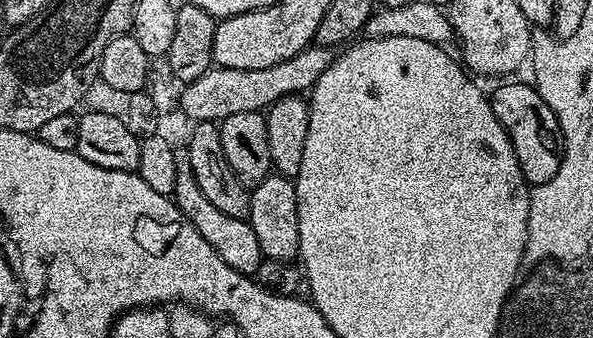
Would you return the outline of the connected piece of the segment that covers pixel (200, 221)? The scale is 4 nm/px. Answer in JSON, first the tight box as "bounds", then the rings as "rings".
{"bounds":[172,154,264,276],"rings":[[[185,154],[178,156],[178,177],[172,199],[184,214],[184,218],[188,218],[188,222],[192,222],[196,230],[204,234],[208,246],[212,246],[212,250],[216,250],[216,254],[220,254],[220,258],[224,258],[224,262],[232,266],[232,270],[245,276],[254,276],[257,273],[264,257],[260,250],[260,242],[256,239],[256,230],[252,230],[249,220],[228,218],[228,214],[216,210],[216,206],[212,206],[212,202],[208,202],[208,198],[200,194],[200,190],[194,185],[194,175],[190,173],[190,163]]]}

